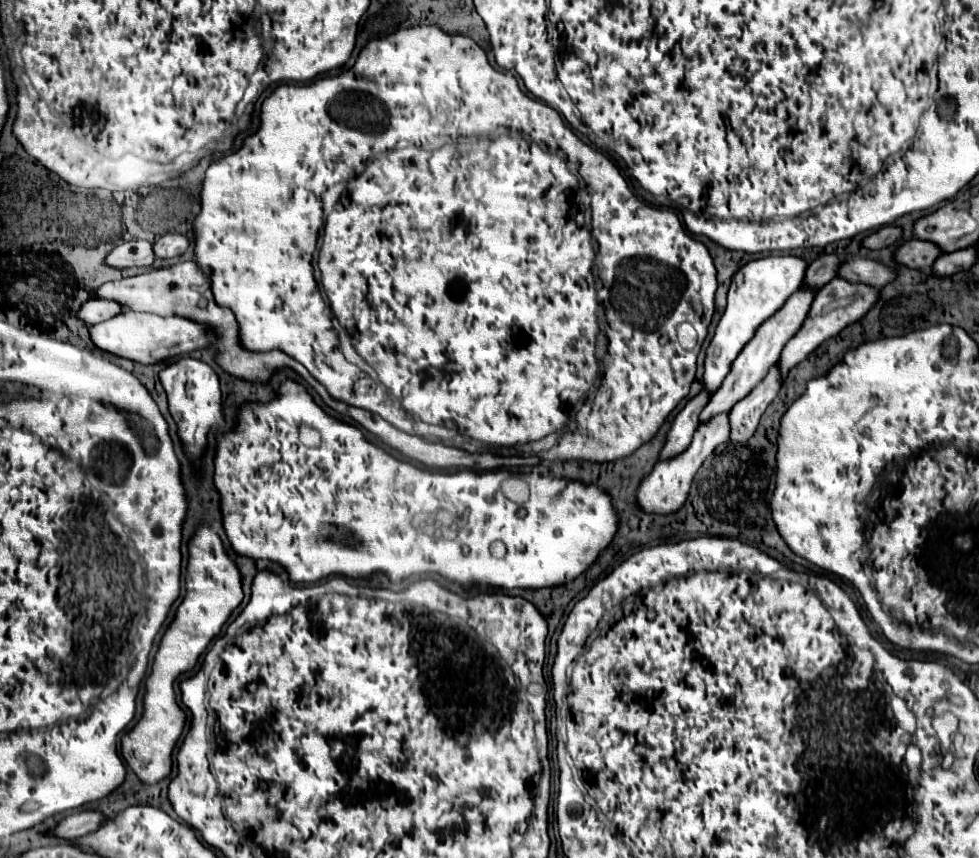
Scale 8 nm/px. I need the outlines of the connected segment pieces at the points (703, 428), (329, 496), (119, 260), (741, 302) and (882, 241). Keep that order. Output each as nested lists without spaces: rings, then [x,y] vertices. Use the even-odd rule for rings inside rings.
[[[718,415],[718,419],[712,419],[712,423],[700,423],[700,427],[694,433],[694,439],[690,443],[690,447],[686,451],[682,451],[680,455],[676,455],[674,459],[668,461],[660,461],[654,465],[654,469],[640,481],[638,491],[636,491],[636,505],[640,511],[644,513],[654,513],[654,515],[668,515],[668,513],[676,513],[692,487],[692,481],[698,473],[698,469],[702,467],[702,463],[712,455],[712,451],[720,445],[728,441],[728,415]]]
[[[286,381],[278,387],[278,395],[276,395],[276,401],[270,401],[268,405],[262,405],[262,403],[252,403],[252,405],[244,405],[240,411],[238,411],[238,425],[232,433],[228,435],[222,435],[218,437],[218,451],[216,451],[216,459],[214,459],[214,485],[220,493],[220,507],[222,507],[222,515],[224,515],[224,529],[226,529],[226,535],[234,547],[236,553],[240,555],[246,555],[246,557],[252,557],[252,559],[270,559],[270,561],[276,561],[280,565],[284,565],[290,573],[290,579],[296,581],[296,583],[316,583],[320,581],[322,577],[330,577],[330,575],[348,575],[348,577],[370,577],[374,573],[386,573],[394,583],[400,583],[402,579],[410,577],[410,575],[424,575],[424,573],[440,573],[440,575],[446,575],[448,579],[456,581],[458,585],[470,589],[474,583],[486,583],[486,585],[492,585],[492,587],[502,587],[502,589],[542,589],[542,587],[556,587],[556,585],[562,585],[562,583],[568,583],[572,581],[574,577],[578,577],[582,571],[586,571],[590,567],[590,563],[594,563],[594,559],[598,557],[598,551],[606,549],[606,545],[610,545],[610,539],[614,537],[614,531],[618,527],[618,517],[614,515],[614,507],[610,503],[610,497],[608,495],[602,495],[602,491],[598,487],[588,487],[584,483],[578,483],[578,481],[566,481],[566,479],[544,479],[544,477],[538,477],[538,475],[532,475],[530,477],[530,497],[526,503],[522,503],[522,517],[520,517],[520,505],[508,501],[504,497],[504,491],[502,491],[502,481],[506,477],[506,471],[490,471],[490,473],[474,473],[474,471],[456,471],[456,473],[428,473],[428,471],[422,471],[418,467],[414,467],[412,463],[408,461],[400,461],[400,459],[394,459],[386,448],[378,445],[378,443],[370,443],[362,437],[362,433],[352,427],[352,425],[346,425],[346,423],[340,423],[332,417],[328,417],[316,403],[314,399],[306,393],[306,389],[294,381]],[[302,425],[310,425],[314,429],[318,429],[322,433],[322,445],[316,447],[316,449],[310,449],[306,447],[302,441],[296,441],[296,433],[294,431],[300,431]],[[501,489],[502,495],[502,523],[486,523],[484,529],[480,529],[478,521],[472,521],[474,515],[478,515],[478,505],[480,505],[480,499],[486,499],[486,495],[494,499],[496,491]],[[462,501],[462,507],[464,507],[464,515],[468,517],[468,521],[464,523],[464,515],[462,519],[456,517],[458,521],[454,521],[450,527],[444,527],[442,519],[438,517],[438,509],[444,509],[444,511],[450,511],[452,513],[452,507],[458,507]],[[468,533],[474,533],[478,535],[478,539],[468,539]],[[488,535],[510,535],[510,539],[498,539],[498,537],[488,537]],[[494,541],[502,541],[504,547],[506,547],[506,555],[504,557],[494,557],[492,551],[490,551],[490,545]]]
[[[126,241],[118,247],[114,247],[104,263],[110,267],[148,267],[154,261],[154,253],[152,253],[152,243],[148,241]]]
[[[776,255],[776,257],[764,257],[758,261],[750,261],[732,277],[726,311],[706,349],[702,383],[704,383],[704,389],[708,395],[714,395],[716,389],[722,385],[734,359],[740,355],[742,347],[754,337],[756,329],[768,317],[772,317],[794,291],[798,291],[798,283],[802,283],[804,269],[806,269],[806,261],[802,261],[794,255],[780,255],[780,257]]]
[[[882,227],[876,233],[864,237],[862,245],[866,249],[882,249],[882,247],[892,245],[894,241],[900,241],[900,235],[902,235],[902,231],[898,227]]]

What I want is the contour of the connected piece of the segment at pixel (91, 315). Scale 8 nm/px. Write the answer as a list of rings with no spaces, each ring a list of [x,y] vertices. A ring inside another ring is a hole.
[[[90,299],[90,301],[80,305],[80,309],[76,311],[76,317],[80,321],[84,321],[86,325],[96,325],[100,321],[106,321],[106,319],[118,315],[120,311],[122,311],[122,307],[118,307],[118,303],[106,303],[106,301]]]

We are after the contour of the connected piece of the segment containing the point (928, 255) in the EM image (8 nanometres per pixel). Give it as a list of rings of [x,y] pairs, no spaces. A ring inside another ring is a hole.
[[[904,241],[892,255],[892,259],[898,265],[904,265],[908,269],[928,269],[930,263],[934,263],[936,257],[940,257],[942,251],[934,247],[934,243],[920,243],[920,241]]]

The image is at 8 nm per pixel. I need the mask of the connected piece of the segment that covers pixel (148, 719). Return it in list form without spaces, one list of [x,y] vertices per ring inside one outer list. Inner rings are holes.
[[[196,527],[188,541],[188,567],[186,567],[186,597],[176,611],[166,635],[162,637],[156,653],[152,673],[146,679],[144,715],[125,732],[120,741],[120,753],[126,765],[136,773],[142,783],[158,783],[172,771],[172,749],[184,729],[184,711],[174,697],[174,681],[182,671],[190,671],[198,657],[204,653],[212,637],[216,637],[222,625],[228,621],[232,609],[244,599],[242,577],[238,565],[228,557],[222,539],[208,527]]]

